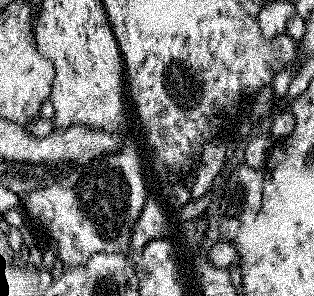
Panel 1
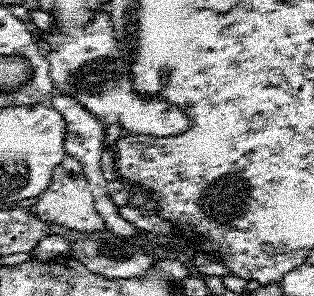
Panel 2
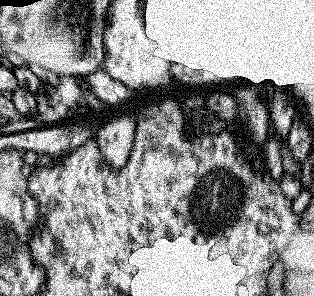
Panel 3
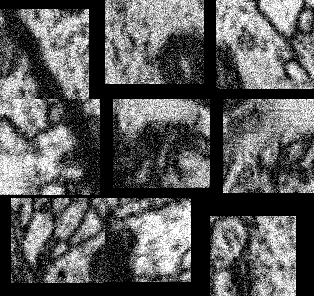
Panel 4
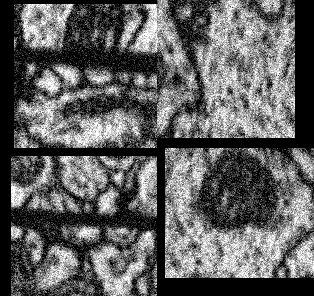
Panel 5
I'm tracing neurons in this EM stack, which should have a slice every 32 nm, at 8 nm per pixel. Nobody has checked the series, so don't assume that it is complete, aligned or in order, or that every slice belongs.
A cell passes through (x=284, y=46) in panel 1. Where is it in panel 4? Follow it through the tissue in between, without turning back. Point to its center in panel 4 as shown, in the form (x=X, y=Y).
(x=306, y=48)

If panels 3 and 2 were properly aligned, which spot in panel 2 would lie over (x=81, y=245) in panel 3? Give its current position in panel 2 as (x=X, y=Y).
(x=262, y=51)

